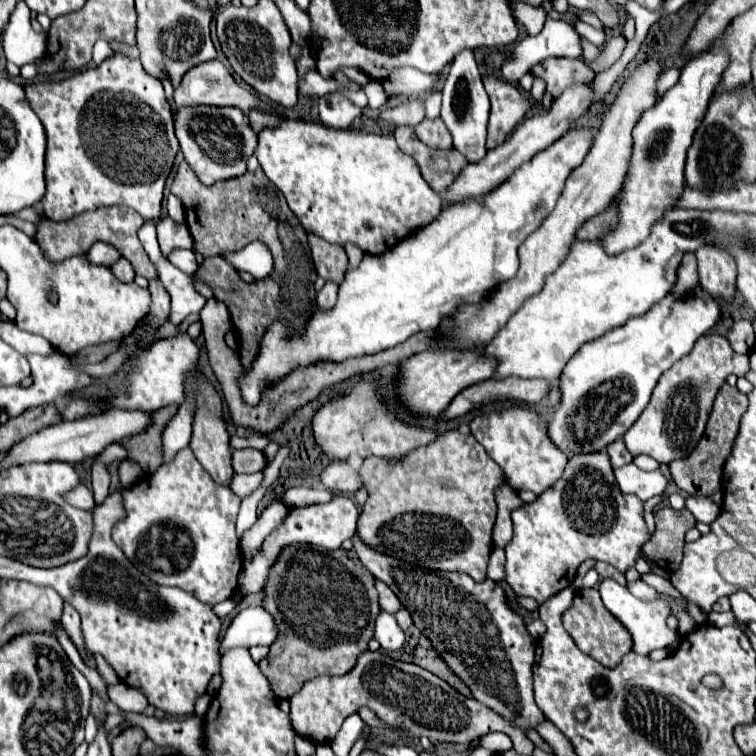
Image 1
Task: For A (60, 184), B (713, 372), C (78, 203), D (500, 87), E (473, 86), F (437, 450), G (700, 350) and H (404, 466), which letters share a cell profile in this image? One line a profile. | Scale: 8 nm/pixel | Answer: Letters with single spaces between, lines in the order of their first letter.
A C
B G
D
E
F H

